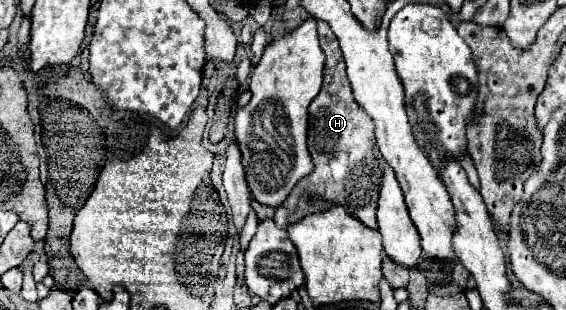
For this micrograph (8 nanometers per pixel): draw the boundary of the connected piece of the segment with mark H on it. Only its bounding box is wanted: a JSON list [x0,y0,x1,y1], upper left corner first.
[275,19,381,229]

